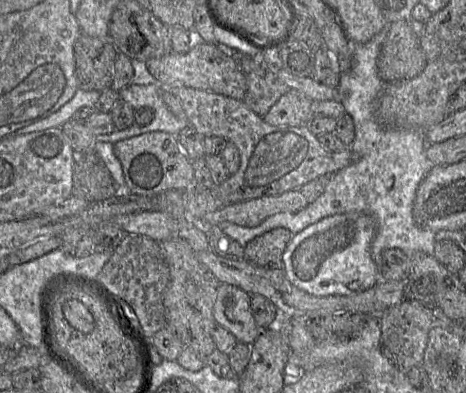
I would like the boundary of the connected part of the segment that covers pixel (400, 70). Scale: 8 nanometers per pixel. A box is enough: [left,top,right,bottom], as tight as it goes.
[377,20,429,82]

